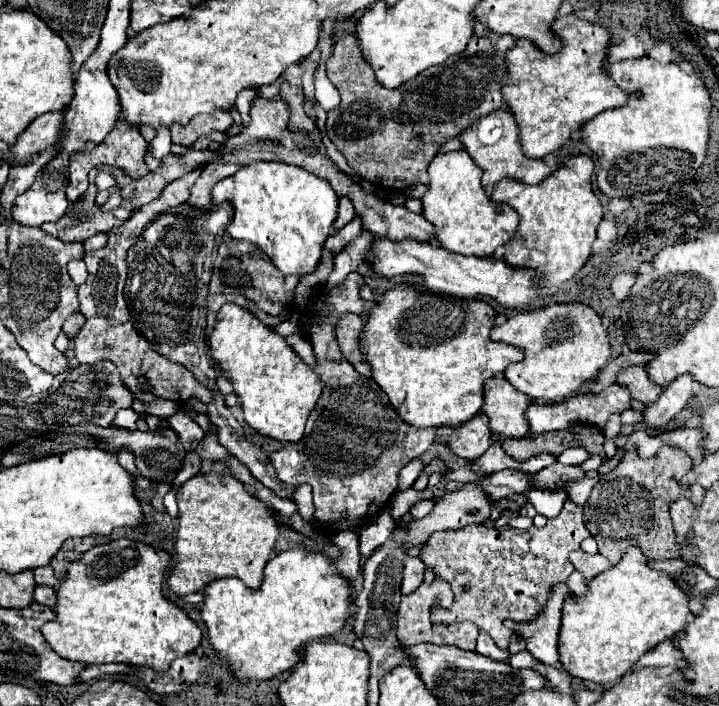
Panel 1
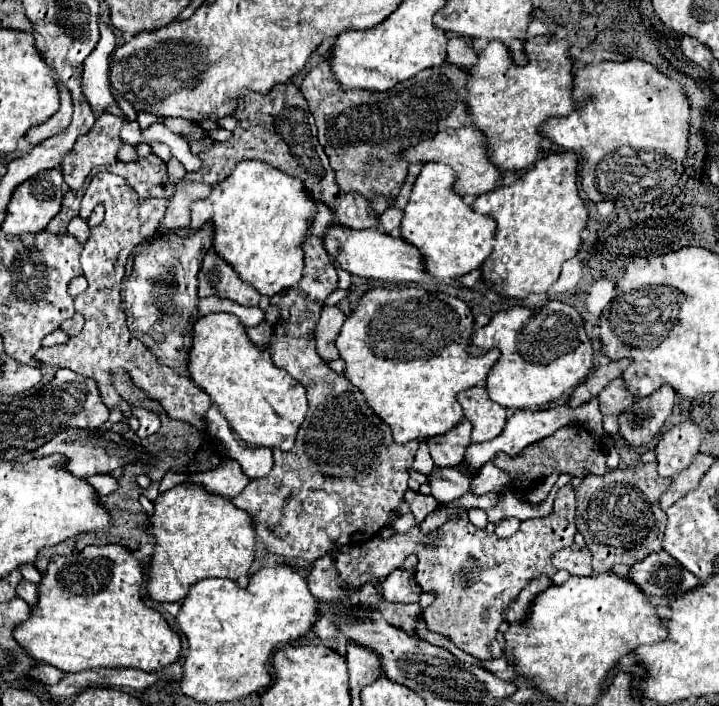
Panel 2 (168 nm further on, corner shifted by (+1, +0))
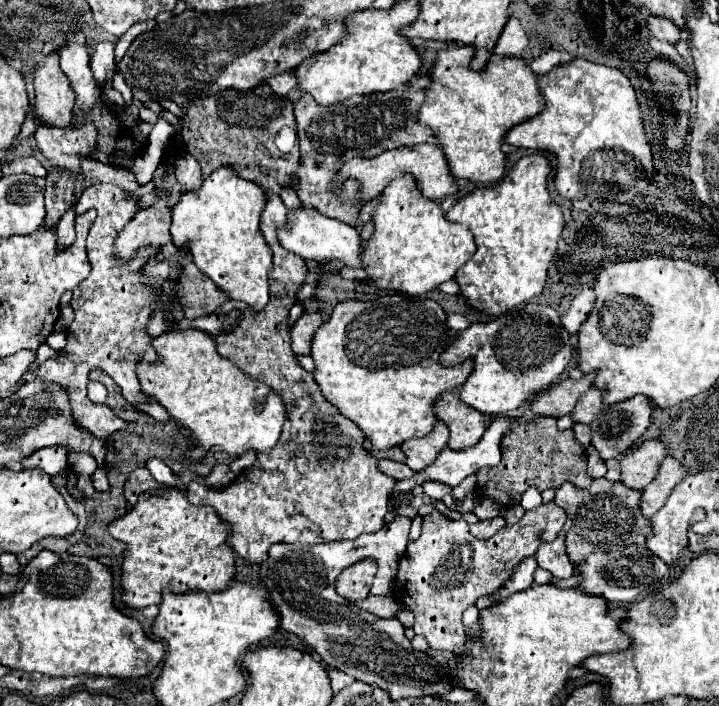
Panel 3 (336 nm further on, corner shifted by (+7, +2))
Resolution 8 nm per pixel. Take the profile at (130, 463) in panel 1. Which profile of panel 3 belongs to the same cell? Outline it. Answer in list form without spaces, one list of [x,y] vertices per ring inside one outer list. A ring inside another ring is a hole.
[[[97,467],[92,475],[93,487],[98,492],[109,490],[109,482],[107,478],[107,469],[105,467]]]

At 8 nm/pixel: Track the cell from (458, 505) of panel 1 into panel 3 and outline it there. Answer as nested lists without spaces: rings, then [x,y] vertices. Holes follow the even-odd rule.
[[[359,560],[357,564],[345,568],[337,576],[337,592],[347,600],[361,602],[369,594],[375,574],[377,574],[375,560]]]

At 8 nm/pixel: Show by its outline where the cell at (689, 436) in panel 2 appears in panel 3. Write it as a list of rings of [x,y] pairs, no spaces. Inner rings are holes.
[[[653,438],[653,440],[639,444],[619,462],[621,480],[629,488],[643,490],[657,476],[659,464],[667,456],[669,456],[669,450],[663,444],[663,440],[659,440],[659,438]]]

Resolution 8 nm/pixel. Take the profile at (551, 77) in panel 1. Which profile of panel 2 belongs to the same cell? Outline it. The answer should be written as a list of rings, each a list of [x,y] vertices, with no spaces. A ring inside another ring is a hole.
[[[537,36],[525,42],[523,52],[527,56],[525,66],[513,66],[511,54],[507,54],[507,48],[501,42],[489,42],[487,48],[483,48],[477,54],[477,62],[469,68],[471,80],[467,82],[467,108],[471,116],[471,124],[485,134],[487,138],[487,156],[495,164],[497,170],[517,170],[529,168],[539,154],[539,126],[551,118],[551,116],[567,116],[577,106],[571,100],[571,62],[569,62],[569,46],[565,40],[553,40],[551,36]]]

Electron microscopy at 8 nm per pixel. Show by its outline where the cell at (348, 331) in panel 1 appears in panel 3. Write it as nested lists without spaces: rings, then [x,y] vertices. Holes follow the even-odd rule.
[[[305,312],[293,326],[291,330],[291,340],[293,340],[293,352],[295,354],[309,354],[313,336],[317,332],[317,328],[321,328],[321,324],[325,322],[325,318],[319,312]]]

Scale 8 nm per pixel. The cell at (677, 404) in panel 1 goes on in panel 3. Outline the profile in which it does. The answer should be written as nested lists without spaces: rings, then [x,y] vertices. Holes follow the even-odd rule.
[[[641,394],[633,396],[631,400],[609,404],[607,408],[603,408],[603,412],[597,414],[595,420],[591,422],[591,428],[593,428],[591,442],[601,452],[601,458],[607,462],[621,460],[621,456],[625,456],[625,452],[629,452],[629,448],[635,444],[635,440],[639,440],[639,436],[643,436],[643,432],[649,428],[651,412],[653,412],[653,402]]]

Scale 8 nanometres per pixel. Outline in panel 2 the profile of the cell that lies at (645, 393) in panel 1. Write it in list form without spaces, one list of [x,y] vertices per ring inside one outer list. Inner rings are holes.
[[[617,378],[615,382],[609,382],[609,386],[605,386],[597,398],[599,398],[601,414],[621,414],[635,400],[633,394],[629,394],[627,388],[623,386],[621,378]]]

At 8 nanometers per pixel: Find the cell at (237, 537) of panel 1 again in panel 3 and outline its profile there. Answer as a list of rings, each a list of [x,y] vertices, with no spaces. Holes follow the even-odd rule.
[[[177,488],[143,492],[133,510],[109,524],[109,532],[127,544],[121,566],[121,586],[123,600],[129,608],[159,604],[163,590],[225,590],[235,576],[235,552],[227,542],[231,528],[223,524],[215,508],[189,504],[189,498]]]

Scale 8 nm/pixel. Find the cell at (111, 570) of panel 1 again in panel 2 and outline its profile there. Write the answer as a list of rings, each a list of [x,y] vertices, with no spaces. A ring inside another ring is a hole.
[[[87,546],[81,554],[73,554],[73,556],[53,556],[41,582],[37,584],[39,588],[39,598],[37,598],[37,604],[31,608],[31,618],[17,624],[13,628],[13,638],[17,640],[17,644],[27,652],[27,656],[31,656],[35,662],[43,662],[43,664],[49,664],[53,668],[59,668],[63,672],[81,672],[81,670],[89,670],[89,668],[139,668],[143,672],[157,672],[159,668],[165,668],[169,664],[173,664],[177,658],[179,658],[179,652],[181,652],[181,638],[179,634],[175,634],[169,624],[165,622],[165,618],[147,608],[141,600],[141,594],[139,594],[139,586],[143,582],[143,572],[141,572],[141,564],[133,558],[133,554],[123,548],[123,546]]]

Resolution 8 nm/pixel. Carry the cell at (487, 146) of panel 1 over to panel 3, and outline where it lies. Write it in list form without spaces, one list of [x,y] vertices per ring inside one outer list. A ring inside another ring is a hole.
[[[415,144],[415,146],[403,146],[397,150],[387,150],[375,158],[351,158],[349,162],[345,162],[341,166],[341,172],[337,176],[337,186],[347,180],[347,178],[357,178],[363,190],[363,198],[369,202],[371,198],[375,198],[393,178],[403,176],[403,174],[413,174],[419,182],[419,188],[423,192],[423,196],[431,198],[431,200],[443,200],[449,194],[457,194],[459,184],[457,178],[449,172],[449,164],[445,160],[445,154],[441,152],[439,144]]]

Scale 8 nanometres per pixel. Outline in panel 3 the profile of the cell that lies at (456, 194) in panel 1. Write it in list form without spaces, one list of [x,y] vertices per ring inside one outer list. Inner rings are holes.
[[[401,176],[383,190],[383,200],[373,214],[373,222],[375,232],[367,240],[363,260],[367,280],[379,288],[421,296],[453,278],[457,268],[477,250],[469,228],[447,220],[439,202],[425,200],[413,176]]]

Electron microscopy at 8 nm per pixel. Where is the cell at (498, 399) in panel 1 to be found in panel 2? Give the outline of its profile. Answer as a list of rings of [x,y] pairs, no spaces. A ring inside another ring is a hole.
[[[473,386],[459,392],[457,400],[463,408],[465,420],[473,424],[471,442],[487,442],[499,436],[499,430],[503,430],[503,422],[507,420],[507,410],[503,410],[503,406],[495,406],[495,402],[489,402],[483,386]]]

